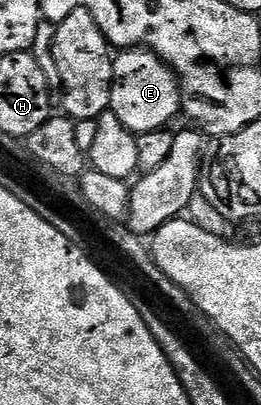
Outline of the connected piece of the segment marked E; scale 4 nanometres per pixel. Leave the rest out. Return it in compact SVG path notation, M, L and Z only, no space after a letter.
M125 48L113 59L113 91L109 101L112 112L128 130L139 135L166 129L181 109L181 84L172 68L144 48Z

